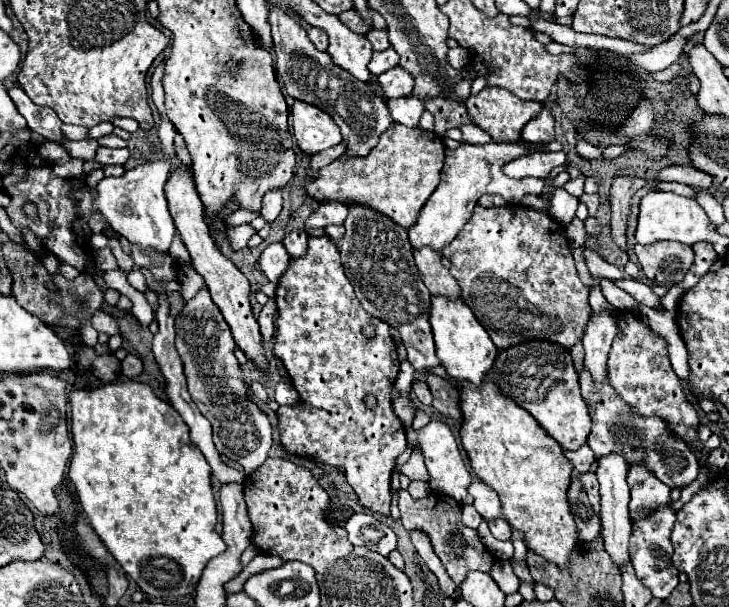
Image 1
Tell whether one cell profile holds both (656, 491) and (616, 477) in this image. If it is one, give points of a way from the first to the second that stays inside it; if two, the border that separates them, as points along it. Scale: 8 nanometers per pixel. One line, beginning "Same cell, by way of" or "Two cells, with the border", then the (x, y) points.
Two cells, with the border (629, 467), (627, 477), (627, 483), (630, 487), (631, 494), (631, 500), (629, 503), (629, 515), (633, 523)

